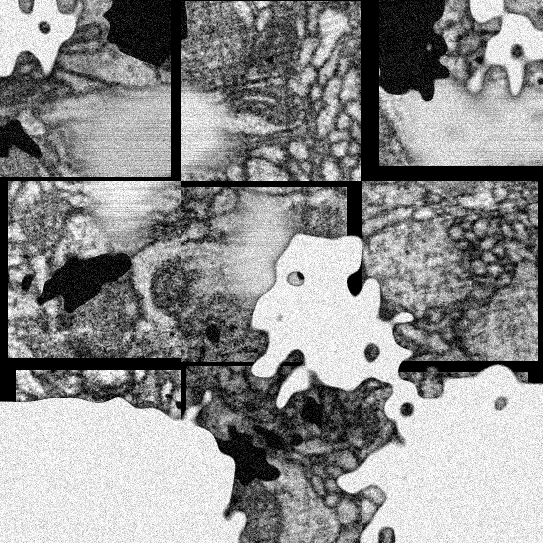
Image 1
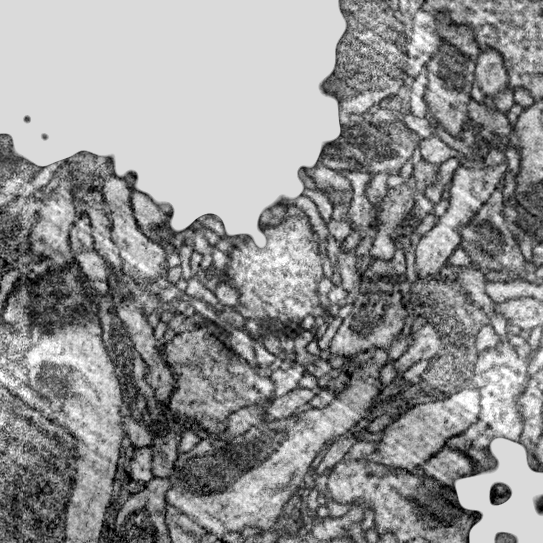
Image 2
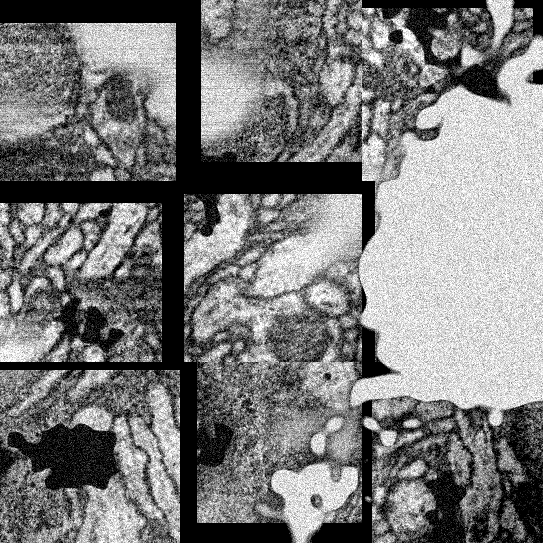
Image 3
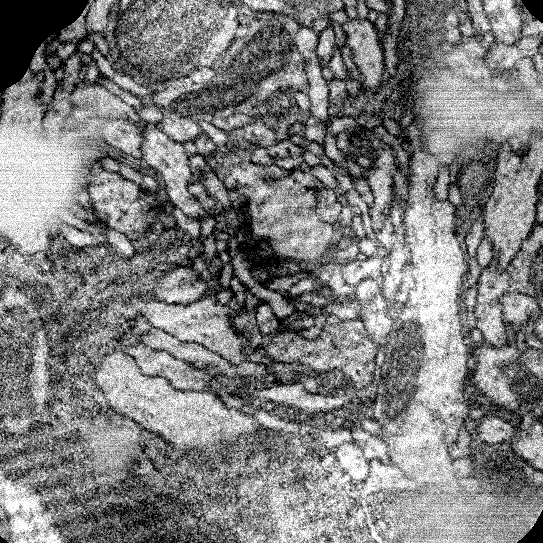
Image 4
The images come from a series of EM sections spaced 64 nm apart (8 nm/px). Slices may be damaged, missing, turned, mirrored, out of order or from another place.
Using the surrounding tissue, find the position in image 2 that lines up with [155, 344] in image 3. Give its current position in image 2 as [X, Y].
[495, 322]

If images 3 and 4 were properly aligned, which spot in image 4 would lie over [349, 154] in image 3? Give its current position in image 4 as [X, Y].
[97, 284]

